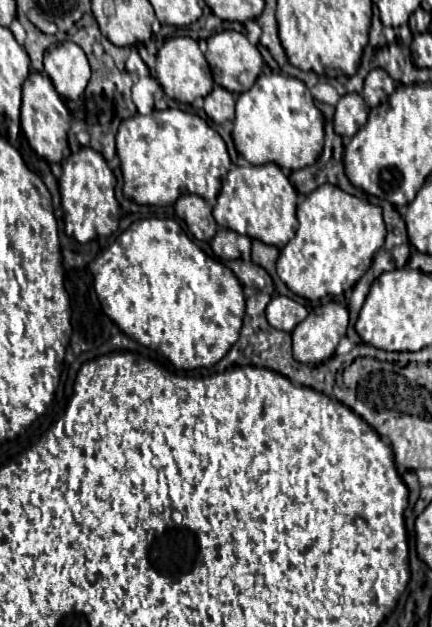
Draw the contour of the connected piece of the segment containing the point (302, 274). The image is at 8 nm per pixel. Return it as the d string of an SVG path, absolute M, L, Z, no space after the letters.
M323 183L297 207L299 227L295 237L281 247L277 275L299 297L317 301L351 289L369 269L375 251L385 243L385 221L381 207L345 193L337 185Z

